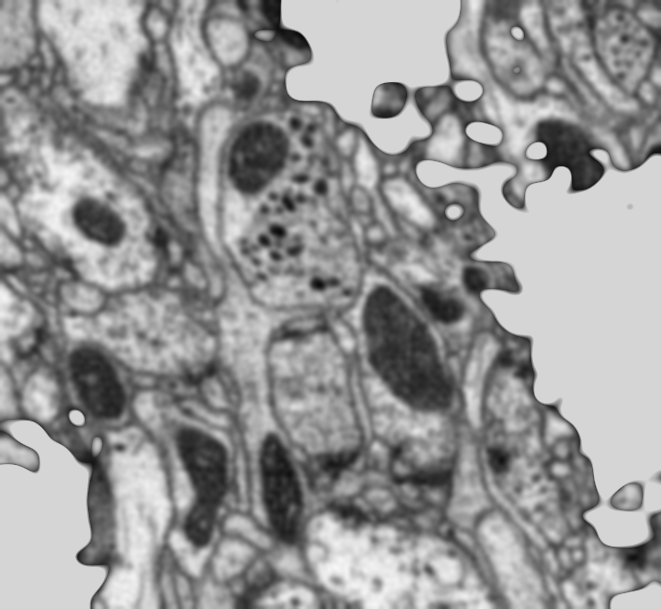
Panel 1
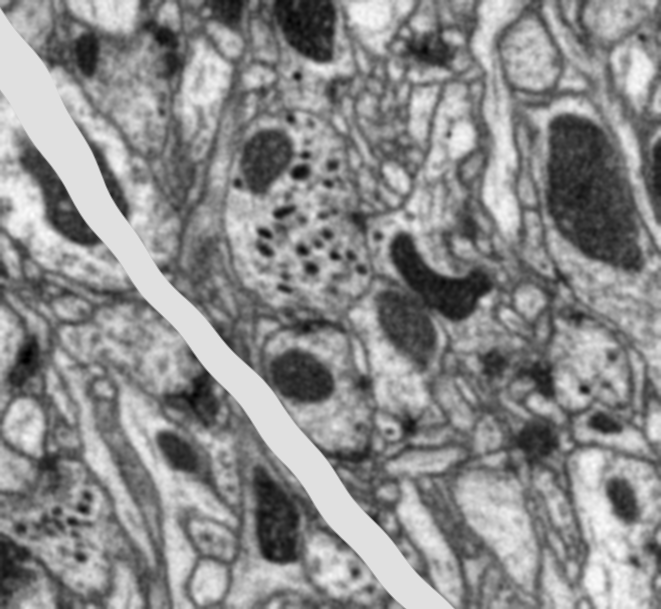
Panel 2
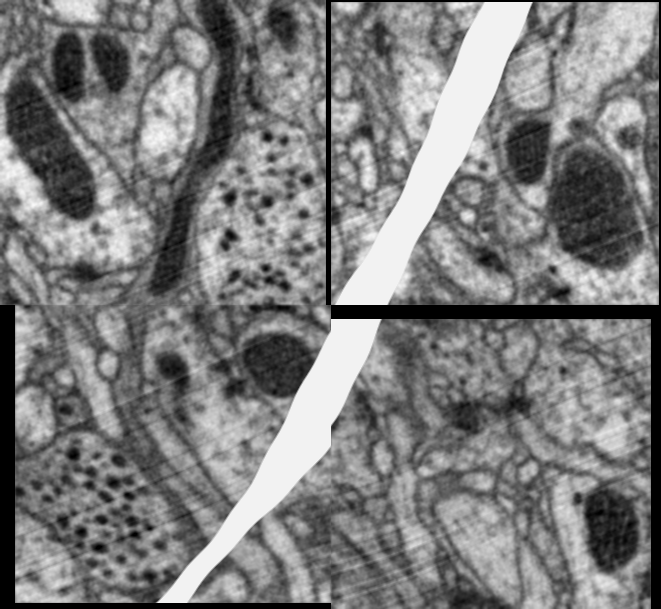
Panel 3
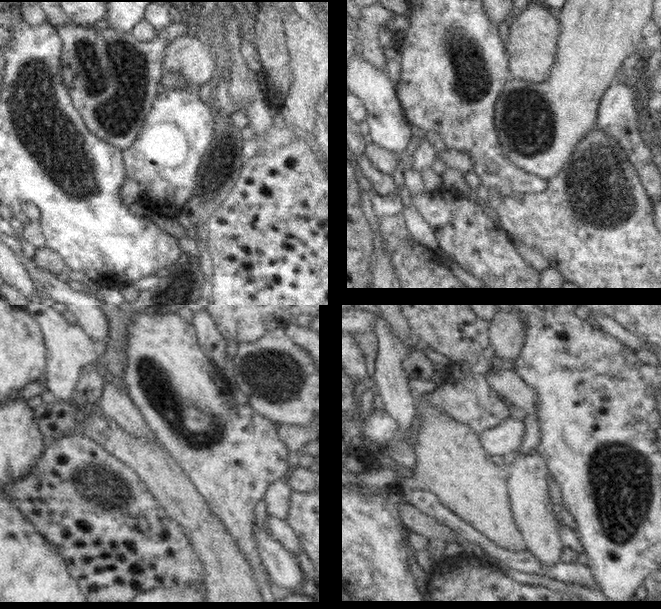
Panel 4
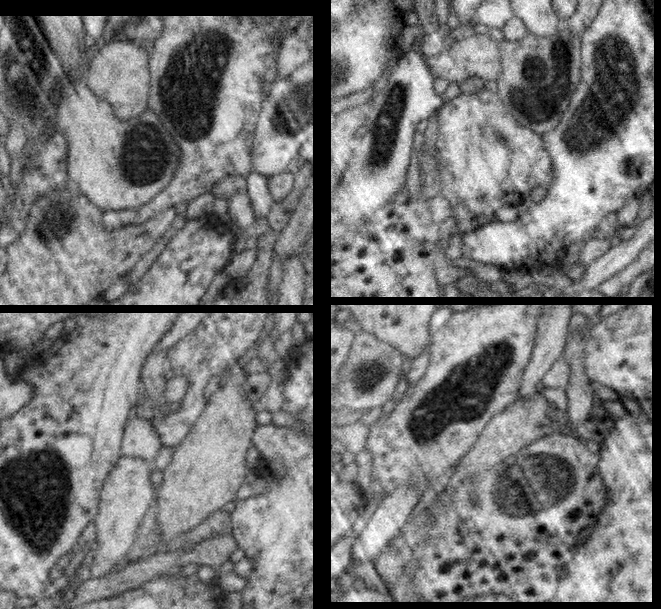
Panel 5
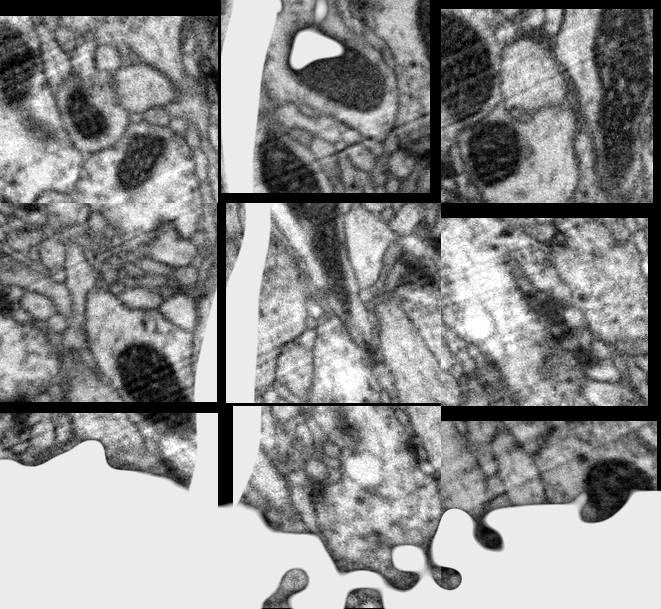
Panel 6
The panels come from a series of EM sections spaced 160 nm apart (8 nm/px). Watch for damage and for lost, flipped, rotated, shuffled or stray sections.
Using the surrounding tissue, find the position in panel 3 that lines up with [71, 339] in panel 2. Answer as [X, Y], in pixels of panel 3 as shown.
[84, 317]

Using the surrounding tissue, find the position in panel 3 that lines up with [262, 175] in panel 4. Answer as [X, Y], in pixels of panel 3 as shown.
[249, 166]

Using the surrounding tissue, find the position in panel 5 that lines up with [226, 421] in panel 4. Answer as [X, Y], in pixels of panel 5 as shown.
[413, 421]

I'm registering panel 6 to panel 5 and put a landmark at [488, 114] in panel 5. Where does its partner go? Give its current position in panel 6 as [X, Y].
[147, 136]

